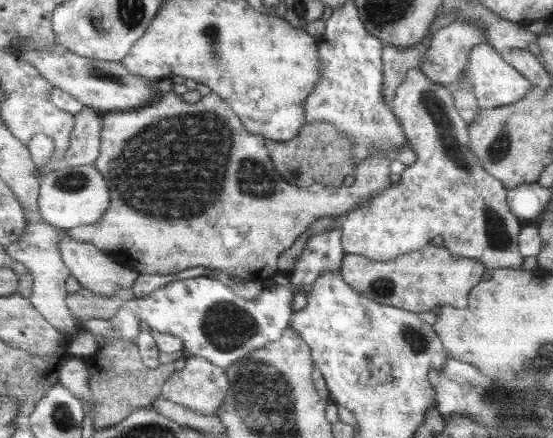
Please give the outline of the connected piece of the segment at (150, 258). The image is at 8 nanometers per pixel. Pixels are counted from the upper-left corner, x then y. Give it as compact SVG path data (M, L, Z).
M160 78L155 81L154 85L156 86L156 97L145 106L130 111L109 111L101 114L101 148L93 165L106 180L109 195L111 195L110 207L97 222L68 229L71 238L92 244L119 262L130 265L139 274L175 274L186 268L205 266L263 284L265 279L271 279L278 272L279 255L286 251L295 242L295 239L309 229L317 219L323 217L331 218L331 220L339 219L357 207L364 207L364 204L369 202L373 196L377 196L379 192L387 190L386 188L392 185L389 177L389 164L392 160L387 155L378 155L377 153L362 160L357 167L355 182L351 186L336 187L319 183L313 183L311 186L289 184L284 178L281 178L280 172L275 170L264 142L264 136L251 134L244 127L235 111L219 95L212 92L191 104L175 93L171 78Z

